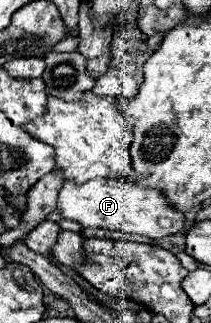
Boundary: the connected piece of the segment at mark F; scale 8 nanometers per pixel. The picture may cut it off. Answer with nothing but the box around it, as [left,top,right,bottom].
[57,179,185,239]

